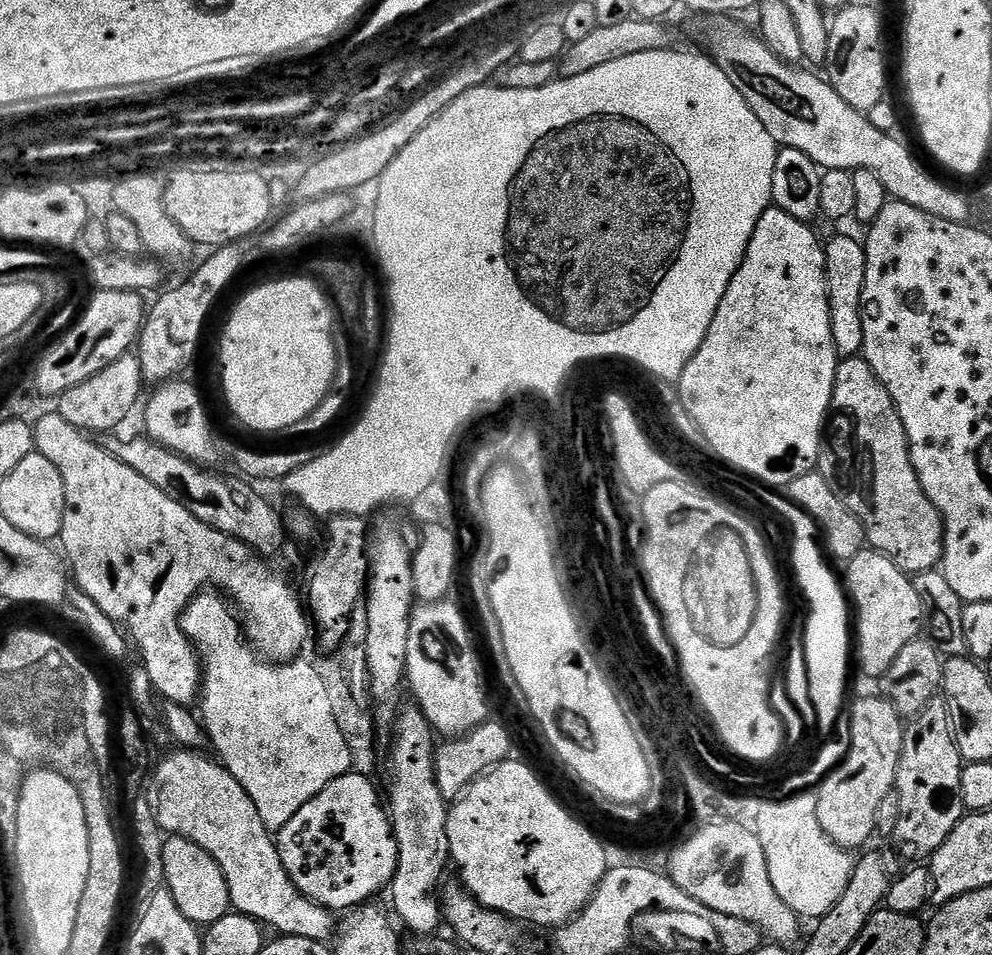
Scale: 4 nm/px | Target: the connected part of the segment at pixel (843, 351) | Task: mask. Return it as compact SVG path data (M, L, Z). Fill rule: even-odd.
M839 234L824 244L826 278L828 279L828 305L830 330L834 338L837 357L859 356L864 351L862 334L862 286L866 282L866 254L863 243L852 236Z

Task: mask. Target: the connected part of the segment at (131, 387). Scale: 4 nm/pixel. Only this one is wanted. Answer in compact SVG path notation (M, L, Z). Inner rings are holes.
M129 354L110 362L110 366L101 368L94 378L86 378L78 386L66 390L58 397L58 414L70 422L80 432L85 434L112 434L116 427L123 425L133 415L136 403L140 400L140 387L145 387L146 381L142 374L139 355Z

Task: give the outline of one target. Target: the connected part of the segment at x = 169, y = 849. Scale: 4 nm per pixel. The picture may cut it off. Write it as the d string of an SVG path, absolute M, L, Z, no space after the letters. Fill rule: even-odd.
M169 835L164 841L164 864L166 890L174 902L178 902L178 910L182 910L182 914L186 914L192 924L207 926L229 915L232 903L226 878L218 862L214 862L214 858L210 858L202 846L190 842L184 836Z

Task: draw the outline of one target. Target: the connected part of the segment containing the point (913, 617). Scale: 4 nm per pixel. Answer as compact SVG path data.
M859 552L855 558L847 561L846 568L847 591L854 605L854 644L860 647L860 668L866 675L879 678L892 665L894 658L898 658L902 646L921 635L924 624L922 598L918 598L918 590L914 590L909 573L903 572L889 556L883 556L881 552Z

